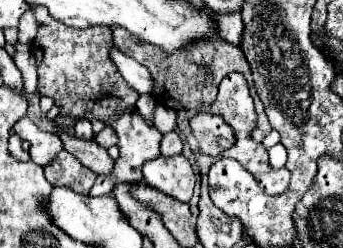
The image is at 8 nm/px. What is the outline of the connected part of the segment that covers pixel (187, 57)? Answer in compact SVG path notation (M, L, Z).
M113 28L113 42L123 54L135 58L139 64L149 68L149 72L155 80L155 100L173 110L189 110L189 108L201 108L201 106L213 104L217 98L221 80L231 72L245 74L247 82L253 84L251 66L249 66L245 54L241 52L239 46L225 42L223 38L215 38L213 42L197 42L195 46L187 46L185 50L179 50L171 56L161 52L153 44L139 42L139 38L135 38L133 34L129 34L123 28Z

